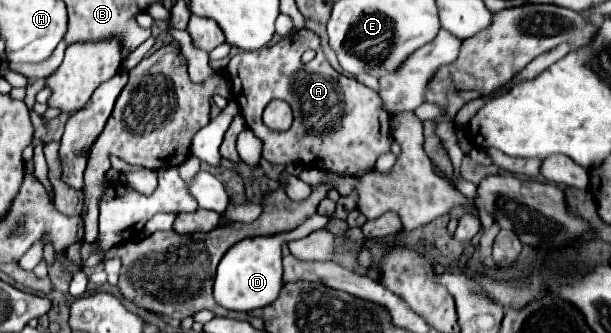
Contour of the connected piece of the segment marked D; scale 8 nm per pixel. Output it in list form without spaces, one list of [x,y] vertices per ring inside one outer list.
[[[285,234],[255,236],[255,238],[245,238],[241,244],[229,248],[215,274],[215,284],[213,284],[215,302],[229,310],[249,312],[277,300],[283,288],[283,264],[281,264],[283,242]]]

